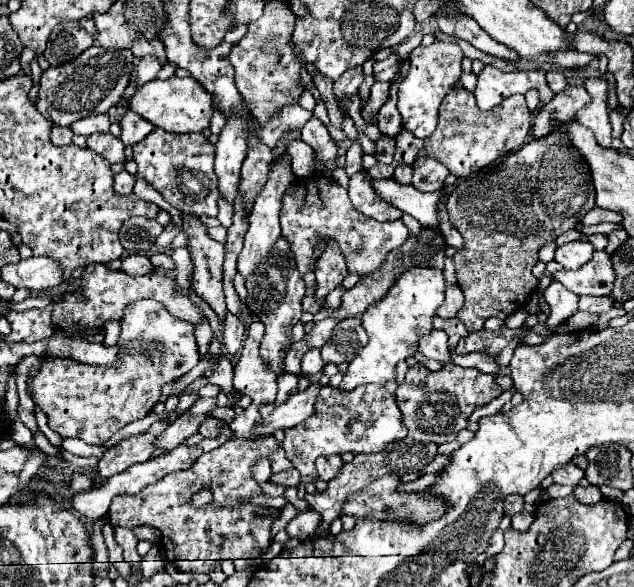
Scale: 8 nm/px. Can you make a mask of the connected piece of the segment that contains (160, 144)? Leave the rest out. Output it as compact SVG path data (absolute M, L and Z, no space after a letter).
M157 127L143 141L135 143L133 159L137 161L139 177L145 179L153 189L157 189L163 195L163 199L173 207L177 207L181 213L197 217L199 215L217 217L219 189L213 171L215 145L203 133L177 135Z

